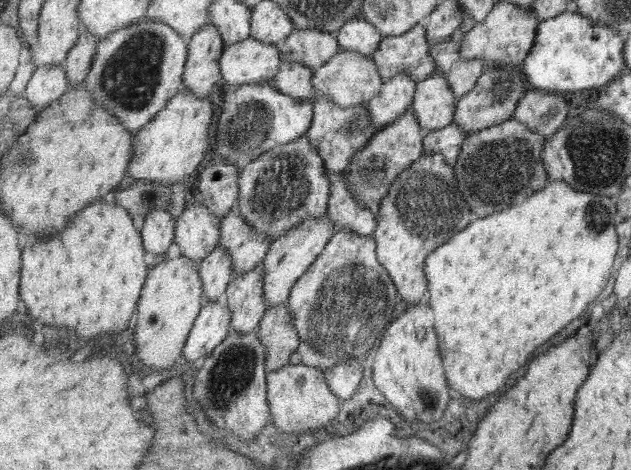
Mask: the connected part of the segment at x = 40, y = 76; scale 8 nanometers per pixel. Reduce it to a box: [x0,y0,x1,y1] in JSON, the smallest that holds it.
[24,65,69,115]

